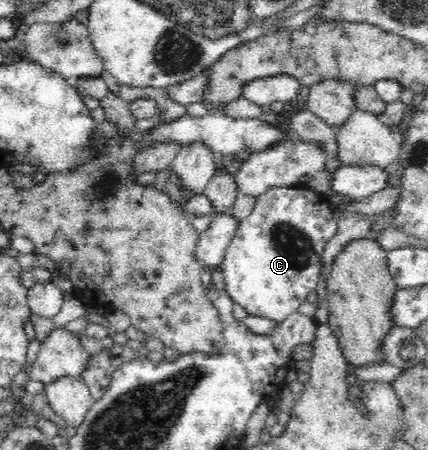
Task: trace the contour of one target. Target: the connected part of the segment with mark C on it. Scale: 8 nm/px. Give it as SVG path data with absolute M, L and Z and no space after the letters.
M302 185L273 186L256 199L253 211L239 224L226 252L222 273L226 292L254 315L282 322L316 290L326 244L338 232L335 202Z

